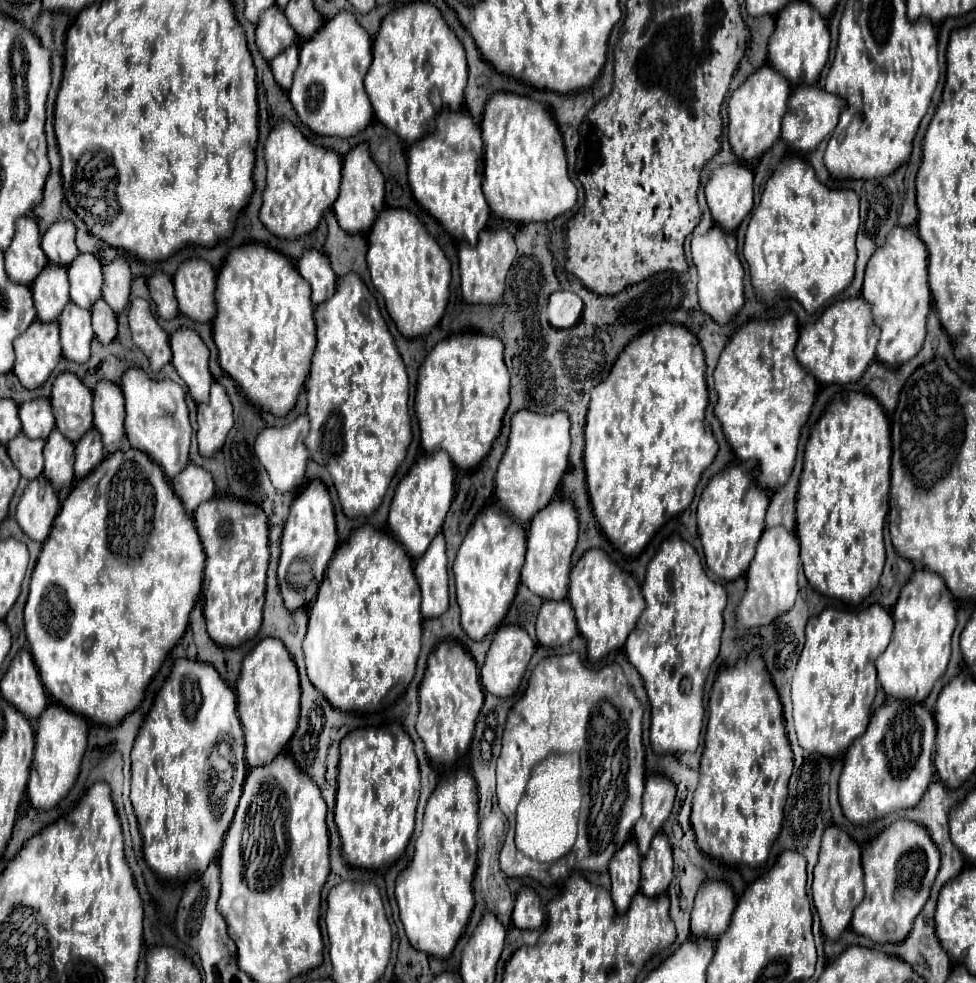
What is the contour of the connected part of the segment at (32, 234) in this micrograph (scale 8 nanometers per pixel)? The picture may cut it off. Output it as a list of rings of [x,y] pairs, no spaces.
[[[22,216],[16,224],[14,240],[4,252],[4,268],[10,280],[32,286],[36,276],[46,268],[48,260],[40,248],[38,226],[32,218]]]

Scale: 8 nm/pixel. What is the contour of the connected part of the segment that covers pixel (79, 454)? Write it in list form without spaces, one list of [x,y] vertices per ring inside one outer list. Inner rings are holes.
[[[92,428],[82,436],[82,440],[76,444],[76,464],[74,474],[76,478],[84,478],[90,474],[100,462],[104,460],[104,446],[100,434]]]

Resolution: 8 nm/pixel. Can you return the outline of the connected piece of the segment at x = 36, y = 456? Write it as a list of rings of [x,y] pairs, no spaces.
[[[22,432],[8,444],[8,454],[24,478],[34,480],[42,474],[42,448],[44,440],[30,440]]]

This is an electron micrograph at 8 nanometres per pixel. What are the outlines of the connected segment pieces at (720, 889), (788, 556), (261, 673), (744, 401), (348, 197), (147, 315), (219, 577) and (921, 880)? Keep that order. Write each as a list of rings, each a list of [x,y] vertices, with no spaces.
[[[706,880],[698,890],[694,910],[692,910],[692,934],[716,940],[726,932],[732,912],[736,908],[736,898],[726,882]]]
[[[782,526],[766,528],[758,542],[756,556],[746,574],[746,592],[736,610],[736,626],[760,628],[772,624],[776,616],[786,614],[794,606],[798,594],[798,586],[796,586],[798,568],[800,568],[800,544],[796,534]]]
[[[264,638],[244,658],[236,692],[238,692],[238,714],[246,734],[246,762],[250,768],[270,764],[274,756],[278,756],[286,748],[290,736],[294,736],[300,716],[302,688],[298,668],[282,640]]]
[[[786,312],[778,320],[750,320],[724,348],[714,372],[718,402],[714,408],[726,440],[742,462],[754,460],[756,484],[768,492],[778,490],[790,478],[798,454],[800,430],[806,424],[818,382],[794,360],[798,320]]]
[[[358,144],[342,164],[342,188],[340,196],[334,202],[334,216],[342,230],[346,232],[368,232],[378,216],[378,212],[384,208],[384,174],[372,160],[368,152],[368,144]]]
[[[134,298],[130,302],[128,320],[134,344],[148,358],[152,372],[160,372],[172,360],[172,352],[170,352],[168,334],[156,322],[150,304],[144,298]]]
[[[214,496],[214,500],[198,506],[194,520],[206,552],[206,570],[200,594],[208,634],[218,646],[236,648],[254,638],[262,626],[266,570],[270,562],[266,514],[262,508],[238,498]]]
[[[896,820],[872,844],[868,844],[862,850],[862,866],[864,866],[865,894],[858,908],[854,910],[852,928],[874,942],[902,942],[912,930],[914,918],[924,908],[930,894],[930,886],[938,874],[940,852],[936,844],[920,824],[910,820]]]

